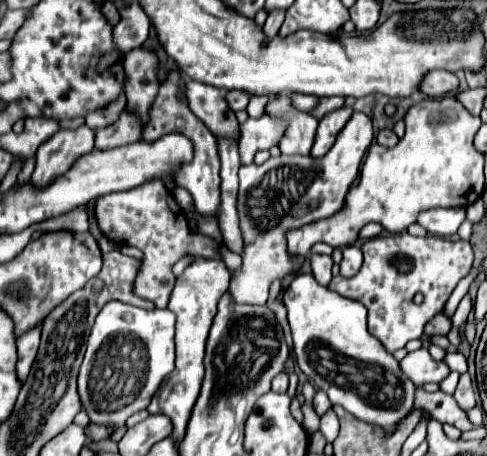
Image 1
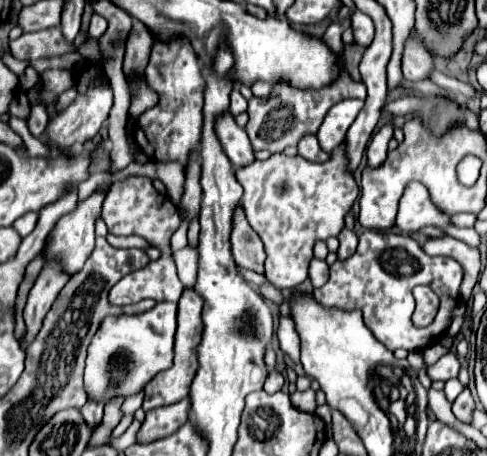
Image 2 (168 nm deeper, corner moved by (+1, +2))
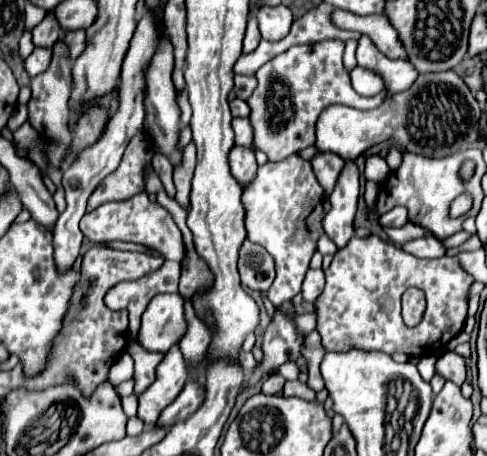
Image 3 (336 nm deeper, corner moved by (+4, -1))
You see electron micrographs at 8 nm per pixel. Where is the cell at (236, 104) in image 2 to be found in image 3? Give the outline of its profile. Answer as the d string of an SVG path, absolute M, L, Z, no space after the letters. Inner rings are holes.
M242 99L230 101L230 111L232 111L234 117L248 117L248 115L250 115L250 107L248 107L248 103L242 101Z

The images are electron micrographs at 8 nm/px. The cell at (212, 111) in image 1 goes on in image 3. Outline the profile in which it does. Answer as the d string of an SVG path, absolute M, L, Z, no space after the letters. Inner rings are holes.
M232 147L232 153L230 153L230 169L232 169L232 175L234 179L246 187L248 183L254 181L256 177L256 159L254 159L254 151L252 149L244 149L244 147Z

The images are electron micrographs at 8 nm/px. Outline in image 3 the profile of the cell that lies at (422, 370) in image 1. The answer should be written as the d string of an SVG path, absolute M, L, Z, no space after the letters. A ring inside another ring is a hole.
M446 351L436 361L436 371L446 377L448 381L454 381L456 385L462 385L466 381L466 361L454 351Z

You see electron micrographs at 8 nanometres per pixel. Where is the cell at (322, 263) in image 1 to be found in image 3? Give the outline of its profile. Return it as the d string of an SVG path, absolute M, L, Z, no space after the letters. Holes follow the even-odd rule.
M310 269L306 273L304 283L302 283L302 297L304 297L304 301L314 303L318 299L318 295L322 293L322 289L324 289L324 271L322 269L316 269L316 271Z

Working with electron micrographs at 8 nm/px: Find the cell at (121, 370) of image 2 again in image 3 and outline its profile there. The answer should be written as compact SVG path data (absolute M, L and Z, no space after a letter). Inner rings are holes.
M160 293L148 303L142 315L138 343L148 351L164 353L186 335L186 329L184 299L178 293Z

